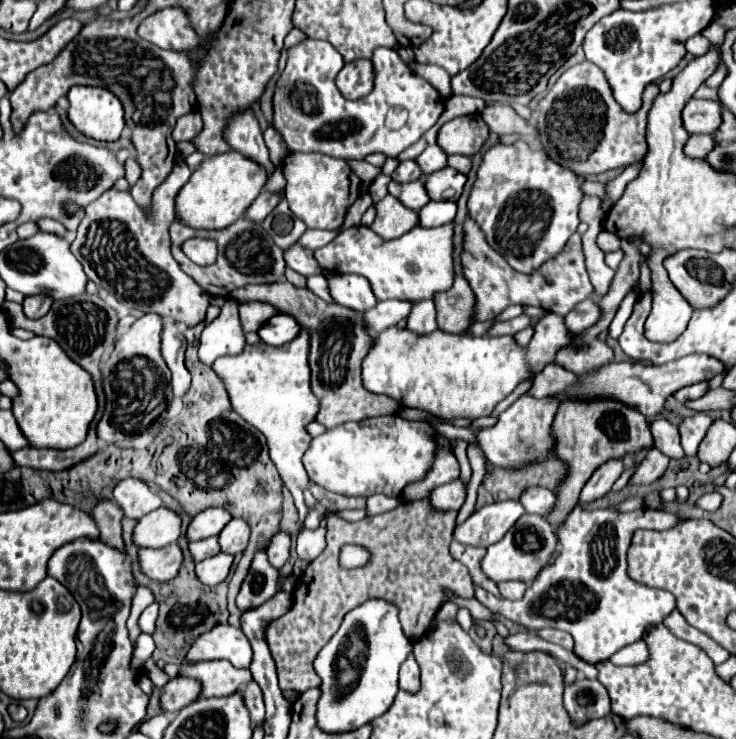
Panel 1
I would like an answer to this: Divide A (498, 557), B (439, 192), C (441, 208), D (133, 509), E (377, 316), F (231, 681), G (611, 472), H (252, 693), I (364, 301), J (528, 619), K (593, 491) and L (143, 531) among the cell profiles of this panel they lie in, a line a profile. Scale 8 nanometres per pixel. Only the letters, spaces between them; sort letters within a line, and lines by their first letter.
A
B
C
D
E
F
G K
H
I
J
L

